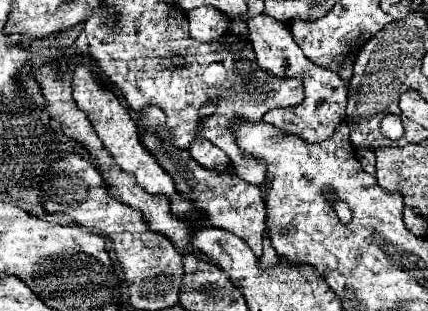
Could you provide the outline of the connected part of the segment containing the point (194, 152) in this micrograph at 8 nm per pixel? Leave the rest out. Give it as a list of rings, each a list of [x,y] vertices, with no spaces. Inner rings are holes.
[[[203,138],[193,140],[189,152],[191,152],[191,156],[201,166],[205,166],[209,170],[217,170],[217,172],[225,172],[227,170],[227,164],[229,164],[227,154],[223,154],[221,150],[217,150],[209,140],[203,140]]]

